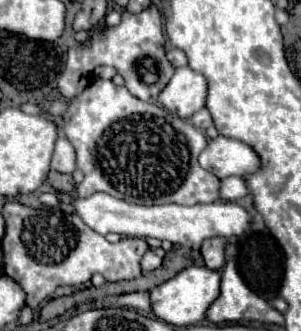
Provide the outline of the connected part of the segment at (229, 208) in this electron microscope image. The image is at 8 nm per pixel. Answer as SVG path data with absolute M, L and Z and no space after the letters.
M96 192L88 198L74 198L72 200L78 216L96 232L108 234L118 232L120 236L136 236L136 238L158 238L170 240L172 244L190 246L194 250L200 248L202 240L214 236L240 236L248 224L250 214L234 204L234 202L210 202L210 204L194 204L194 206L180 206L180 204L162 204L162 206L138 206L126 200L118 200L110 194Z

